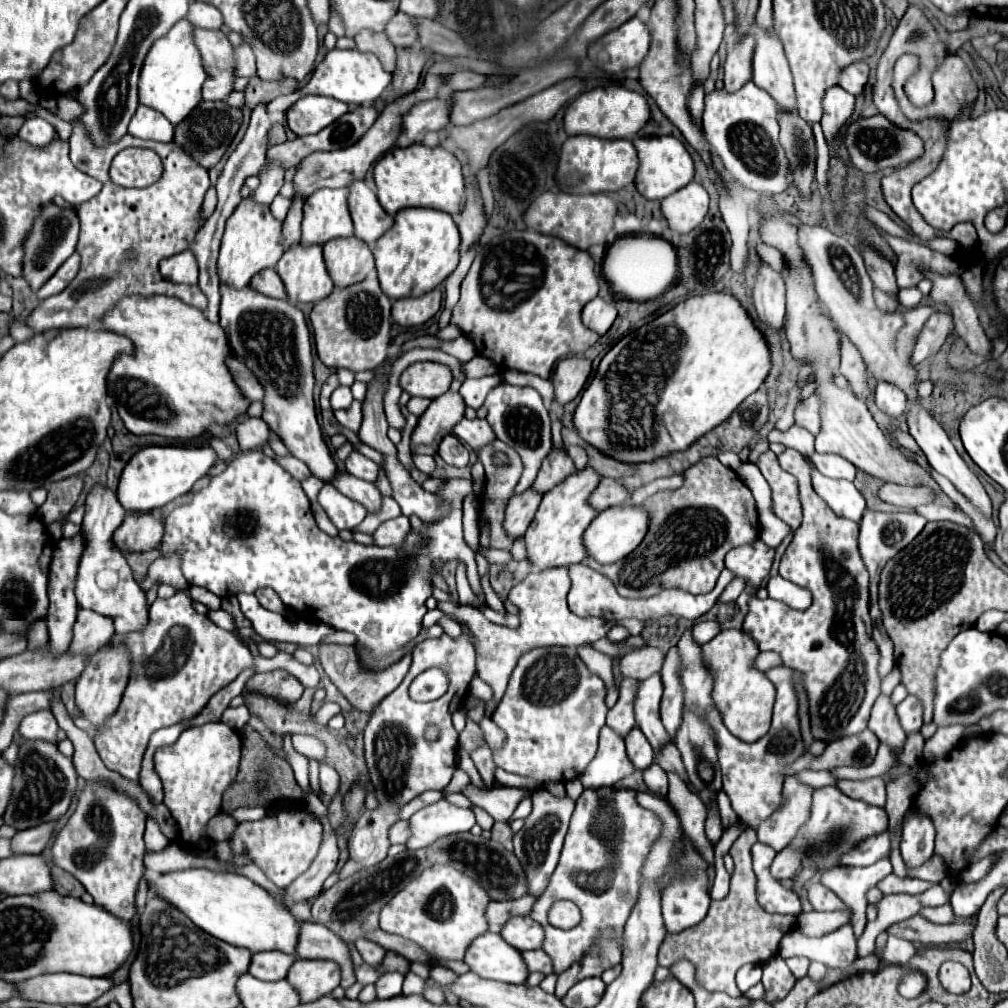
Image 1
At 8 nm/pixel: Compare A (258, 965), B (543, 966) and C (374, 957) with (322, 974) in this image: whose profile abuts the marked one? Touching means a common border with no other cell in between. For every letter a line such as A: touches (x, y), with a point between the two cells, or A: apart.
A: touches (290, 967)
B: apart
C: apart

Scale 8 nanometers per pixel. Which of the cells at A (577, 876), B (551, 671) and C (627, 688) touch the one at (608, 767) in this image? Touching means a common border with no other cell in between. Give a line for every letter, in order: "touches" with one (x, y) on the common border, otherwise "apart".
A: touches (599, 787)
B: touches (597, 750)
C: touches (612, 729)

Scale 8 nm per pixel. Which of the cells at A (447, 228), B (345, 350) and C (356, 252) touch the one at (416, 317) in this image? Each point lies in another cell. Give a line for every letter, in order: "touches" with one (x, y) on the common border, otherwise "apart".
A: touches (418, 295)
B: touches (390, 313)
C: apart

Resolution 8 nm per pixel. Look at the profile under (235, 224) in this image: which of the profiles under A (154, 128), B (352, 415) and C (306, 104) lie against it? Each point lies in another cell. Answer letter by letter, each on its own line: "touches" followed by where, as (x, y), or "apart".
A: apart
B: apart
C: apart

